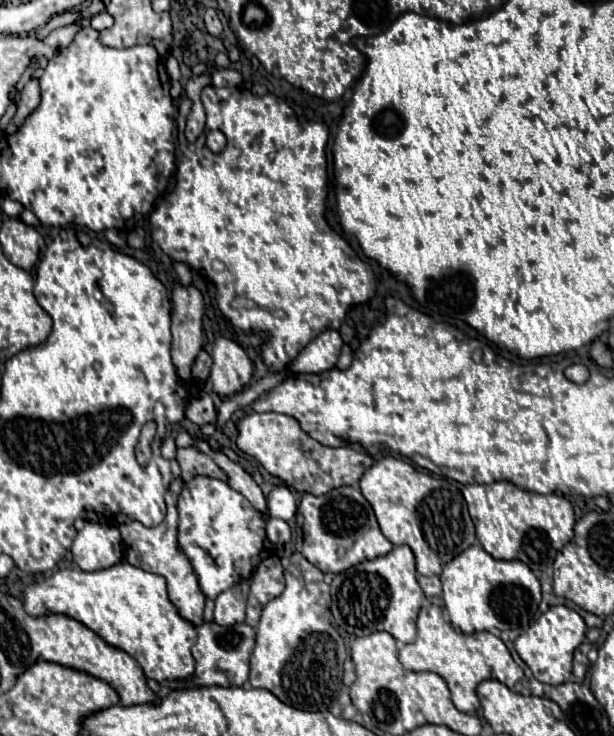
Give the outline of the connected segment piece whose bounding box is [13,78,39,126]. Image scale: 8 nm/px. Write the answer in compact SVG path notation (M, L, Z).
M33 78L21 90L21 100L19 100L17 114L15 114L13 122L19 126L37 108L37 104L39 104L39 80Z

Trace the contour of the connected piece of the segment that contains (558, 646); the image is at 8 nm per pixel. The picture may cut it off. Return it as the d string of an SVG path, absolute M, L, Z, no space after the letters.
M551 606L541 618L531 624L517 640L515 640L515 650L521 656L521 660L531 668L533 676L543 682L543 684L563 684L573 678L571 674L571 660L573 660L573 650L583 642L587 632L587 626L583 618L567 608L567 606Z

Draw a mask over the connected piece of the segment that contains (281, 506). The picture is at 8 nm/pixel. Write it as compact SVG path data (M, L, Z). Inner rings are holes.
M277 486L267 496L267 508L269 508L269 514L273 518L281 518L281 520L287 522L287 520L295 517L297 500L295 500L293 492L287 486Z

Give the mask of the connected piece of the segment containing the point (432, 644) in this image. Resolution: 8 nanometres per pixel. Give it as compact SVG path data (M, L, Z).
M425 604L419 612L417 620L417 640L405 644L399 652L399 660L405 670L409 672L435 672L439 674L451 692L451 700L459 712L475 712L480 706L477 687L483 680L495 678L505 686L513 688L515 682L523 678L523 670L511 658L507 646L501 638L493 636L491 632L475 632L463 634L457 632L443 616L439 616L439 606Z

